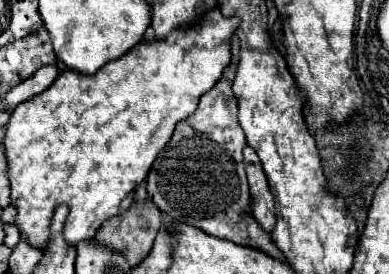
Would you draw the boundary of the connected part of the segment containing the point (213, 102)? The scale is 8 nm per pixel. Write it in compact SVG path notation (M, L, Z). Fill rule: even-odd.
M237 36L231 38L231 52L233 52L233 60L231 60L229 68L223 72L221 80L199 100L197 110L187 120L177 124L169 144L161 150L161 154L153 162L153 168L147 176L147 192L149 192L149 198L157 204L157 208L165 216L169 216L177 222L191 224L191 226L195 226L195 228L211 234L211 236L231 240L235 244L259 248L259 250L275 256L275 258L283 258L279 248L275 248L269 234L259 228L255 218L243 214L243 208L249 206L249 186L247 186L243 152L241 152L247 142L245 142L245 134L243 134L239 120L237 120L237 98L233 94L233 88L231 88L235 72L237 72L237 62L239 62L239 38Z

